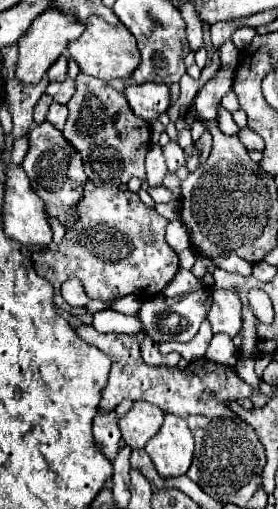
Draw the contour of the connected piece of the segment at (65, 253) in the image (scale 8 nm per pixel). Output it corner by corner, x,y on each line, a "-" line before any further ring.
85,182
83,200
77,206
79,222
71,232
67,230
63,242
55,252
33,252
33,266
39,276
55,286
55,306
81,316
85,306
69,306
61,296
61,284
69,278
79,278
89,298
111,300
121,296
137,296
139,300
153,298
173,280
179,270
177,252
165,242
167,220
153,208
147,208
131,190
97,188

